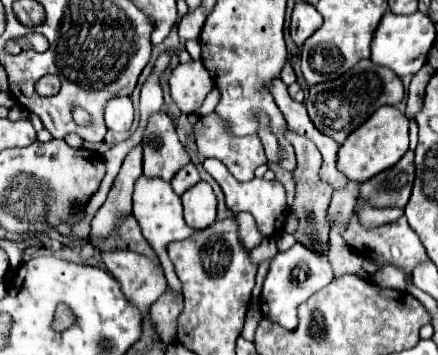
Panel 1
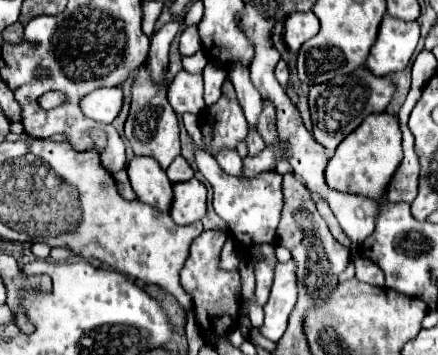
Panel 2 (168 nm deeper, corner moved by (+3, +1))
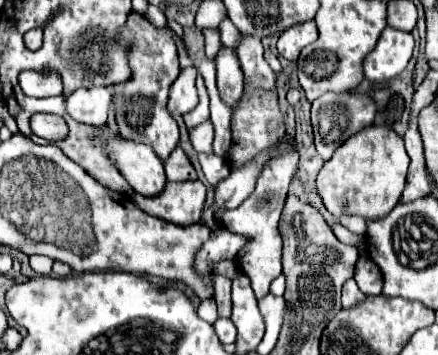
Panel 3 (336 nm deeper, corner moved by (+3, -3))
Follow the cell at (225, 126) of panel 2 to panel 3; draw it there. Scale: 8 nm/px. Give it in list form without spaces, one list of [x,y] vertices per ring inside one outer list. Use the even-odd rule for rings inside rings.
[[[222,46],[216,56],[216,82],[218,82],[220,98],[230,110],[236,110],[236,106],[240,104],[242,90],[244,90],[242,78],[244,76],[236,54]]]

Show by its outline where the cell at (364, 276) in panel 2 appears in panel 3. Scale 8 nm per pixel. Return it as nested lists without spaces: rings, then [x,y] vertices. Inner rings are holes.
[[[362,256],[356,264],[356,272],[354,272],[354,280],[358,282],[360,290],[366,294],[366,296],[378,296],[382,294],[382,274],[380,274],[380,268],[366,256]]]

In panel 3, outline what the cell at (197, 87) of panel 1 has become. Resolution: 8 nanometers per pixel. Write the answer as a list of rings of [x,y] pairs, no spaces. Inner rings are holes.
[[[184,68],[180,76],[174,80],[170,86],[170,100],[168,100],[168,110],[172,114],[186,114],[192,112],[198,106],[198,90],[196,90],[196,68]]]

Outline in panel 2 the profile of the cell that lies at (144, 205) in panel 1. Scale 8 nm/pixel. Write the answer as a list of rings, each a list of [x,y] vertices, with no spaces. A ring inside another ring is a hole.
[[[134,156],[128,164],[128,176],[140,202],[146,202],[162,212],[170,210],[172,184],[160,164],[150,156]]]

